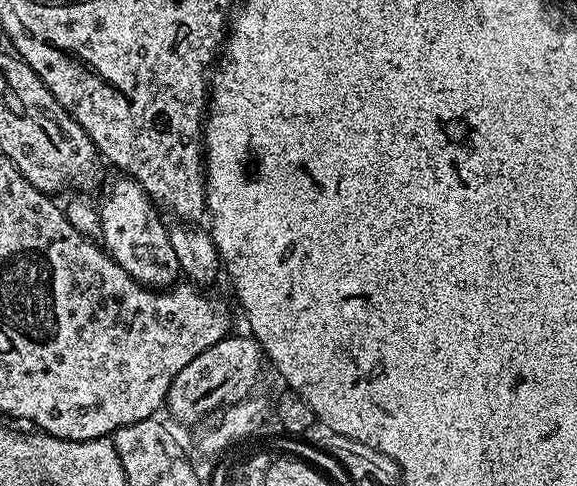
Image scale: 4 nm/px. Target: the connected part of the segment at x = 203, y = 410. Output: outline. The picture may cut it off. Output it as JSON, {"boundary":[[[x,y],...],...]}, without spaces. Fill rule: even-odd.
{"boundary":[[[228,335],[221,338],[217,343],[213,343],[213,347],[201,351],[201,355],[197,355],[196,359],[181,367],[181,371],[177,371],[165,402],[166,412],[171,412],[173,420],[187,425],[191,418],[201,419],[225,404],[236,406],[250,396],[248,394],[257,381],[265,354],[254,337],[235,336]]]}

